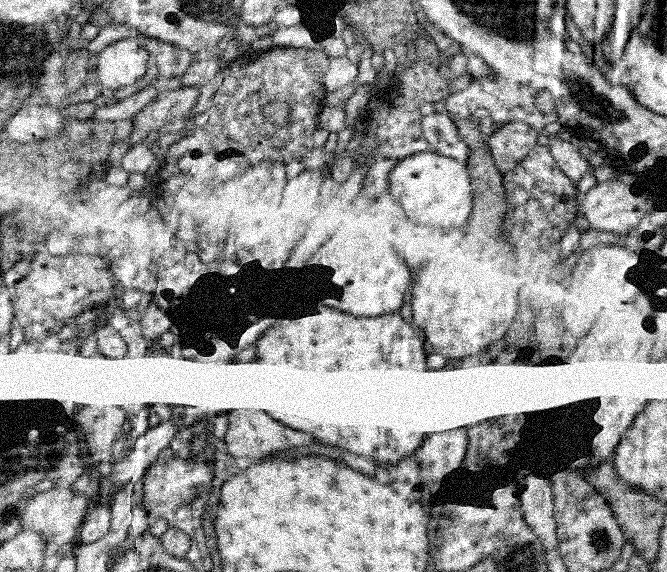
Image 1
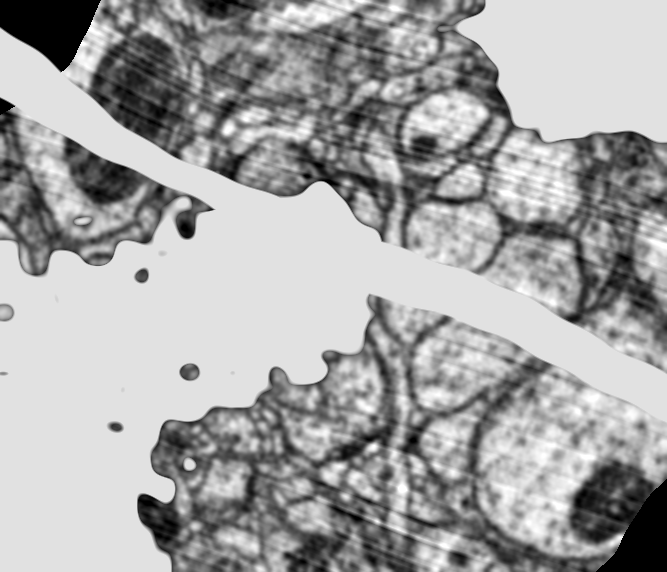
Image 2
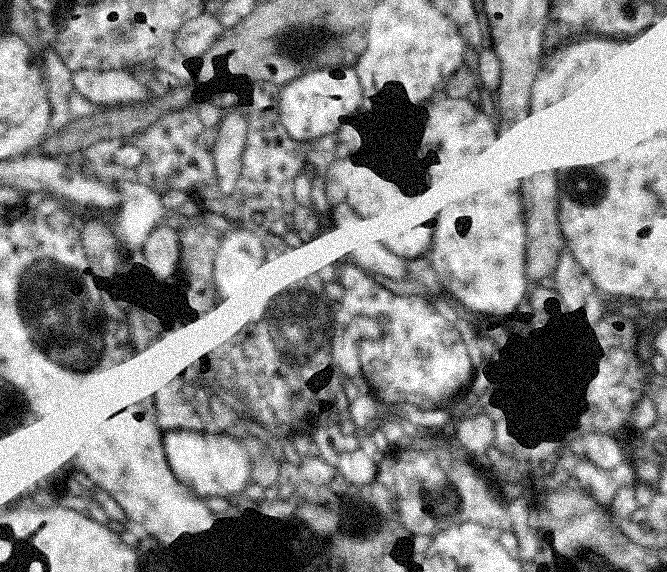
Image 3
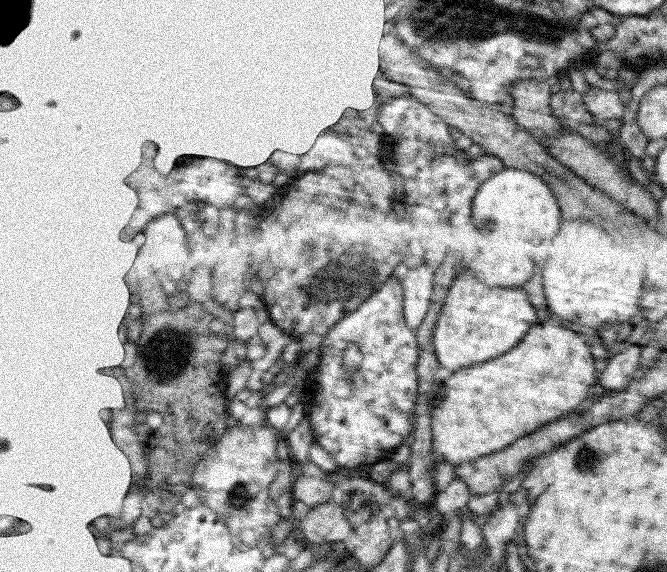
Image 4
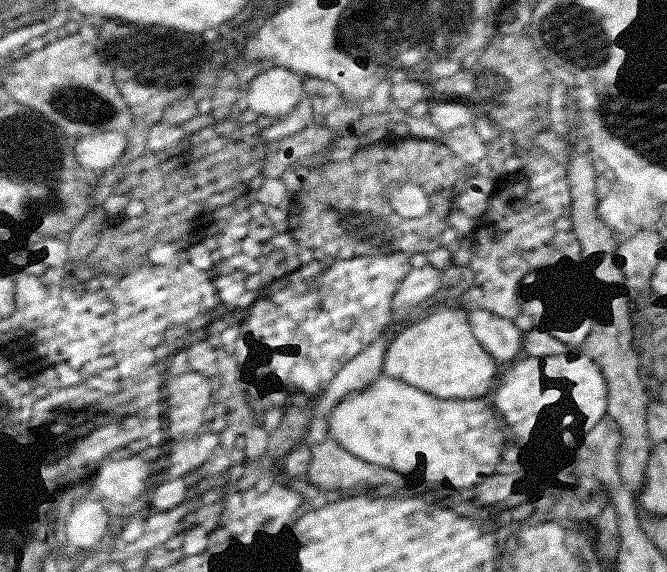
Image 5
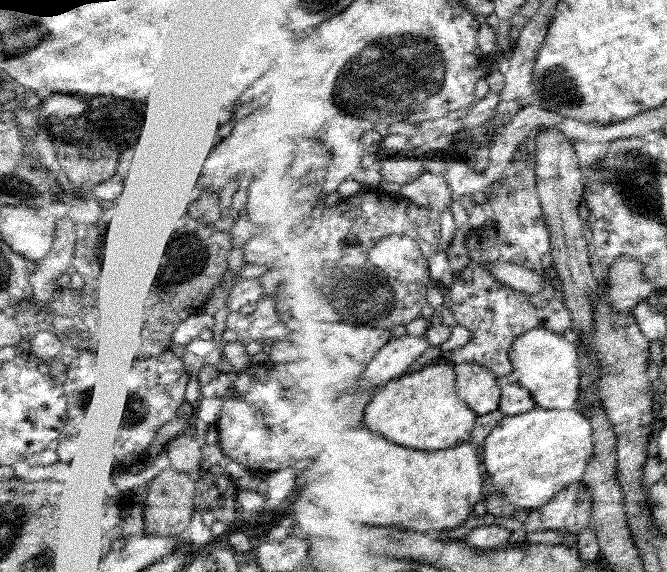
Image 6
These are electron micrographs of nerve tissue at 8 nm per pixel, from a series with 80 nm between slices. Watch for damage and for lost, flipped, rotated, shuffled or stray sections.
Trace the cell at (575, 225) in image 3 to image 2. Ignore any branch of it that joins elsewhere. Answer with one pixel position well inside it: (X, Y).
(575, 465)

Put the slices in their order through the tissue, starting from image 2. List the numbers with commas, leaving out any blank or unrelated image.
2, 1, 5, 4, 6, 3

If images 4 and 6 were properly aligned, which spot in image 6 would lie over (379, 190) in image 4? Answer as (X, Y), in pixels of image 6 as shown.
(455, 259)

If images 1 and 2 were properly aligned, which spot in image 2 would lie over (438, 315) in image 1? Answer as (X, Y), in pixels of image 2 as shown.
(531, 201)

